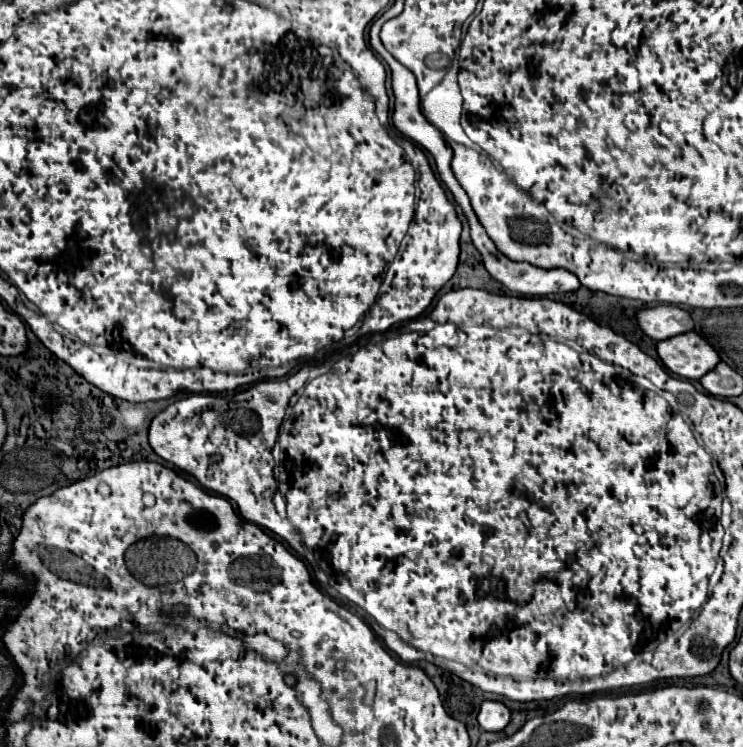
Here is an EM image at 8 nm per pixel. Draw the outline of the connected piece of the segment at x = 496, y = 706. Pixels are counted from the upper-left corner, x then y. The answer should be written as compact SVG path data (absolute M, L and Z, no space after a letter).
M482 701L478 713L478 725L484 731L502 731L510 721L510 711L500 701Z

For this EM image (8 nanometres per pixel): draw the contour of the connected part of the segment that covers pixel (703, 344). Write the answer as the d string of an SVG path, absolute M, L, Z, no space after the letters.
M696 331L660 341L658 355L672 373L694 381L698 381L700 375L706 375L720 363L718 351Z

